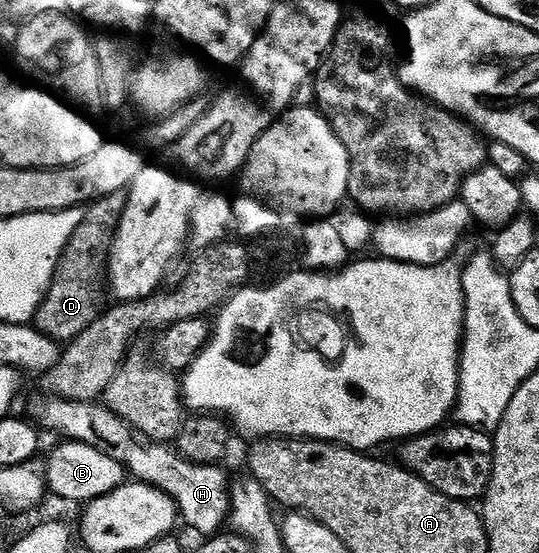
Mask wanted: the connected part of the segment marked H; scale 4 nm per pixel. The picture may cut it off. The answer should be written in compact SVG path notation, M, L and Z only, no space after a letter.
M40 397L33 400L27 411L30 420L42 430L53 431L69 441L89 444L115 459L138 482L156 487L177 503L183 523L187 523L201 537L218 534L228 522L232 511L231 481L222 466L197 464L179 456L170 446L138 439L126 421L118 418L104 404L69 402L66 399Z

